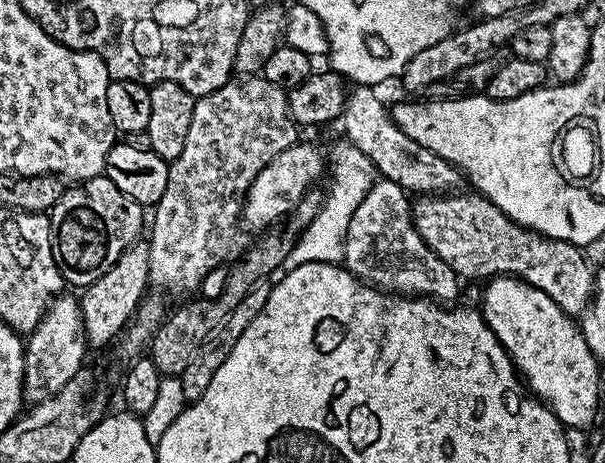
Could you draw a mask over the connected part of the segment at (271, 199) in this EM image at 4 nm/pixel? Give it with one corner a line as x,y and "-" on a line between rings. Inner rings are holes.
305,139
282,149
272,163
268,163
256,175
254,182
246,193
246,200
243,202
241,220
257,231
265,230
268,226
275,224
280,218
287,216
291,210
300,203
300,199
319,184
318,176
324,173
324,153
314,145
309,145

